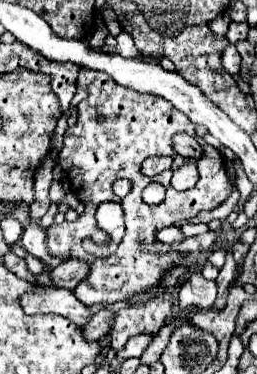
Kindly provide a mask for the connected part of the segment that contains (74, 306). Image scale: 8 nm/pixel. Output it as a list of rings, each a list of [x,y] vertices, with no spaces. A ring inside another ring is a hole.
[[[47,287],[47,289],[37,289],[37,293],[25,293],[21,297],[21,307],[25,313],[53,313],[61,315],[75,325],[85,325],[91,317],[89,309],[73,297],[73,291],[69,289],[57,289],[57,287]]]

